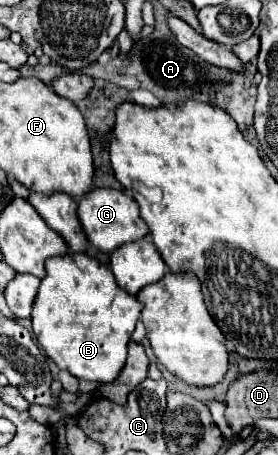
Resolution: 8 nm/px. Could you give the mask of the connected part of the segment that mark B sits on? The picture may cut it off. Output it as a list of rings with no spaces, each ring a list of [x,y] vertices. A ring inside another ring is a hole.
[[[68,253],[46,261],[46,277],[42,279],[38,297],[32,307],[32,329],[46,357],[50,357],[60,369],[66,369],[76,379],[110,383],[120,375],[126,363],[128,341],[132,337],[140,311],[142,303],[136,297],[130,297],[130,293],[126,293],[124,289],[118,289],[118,285],[114,285],[114,275],[106,265],[86,253]]]

